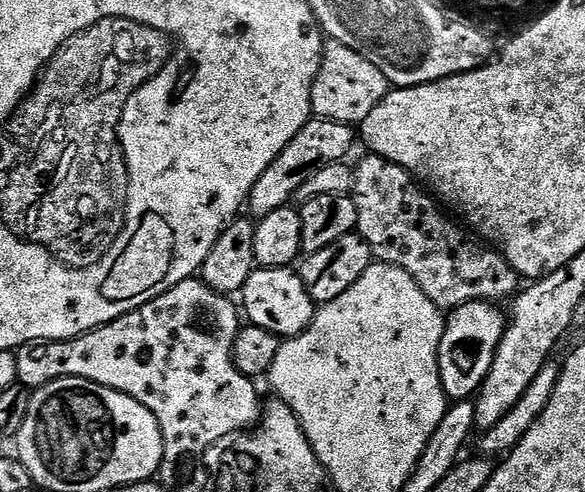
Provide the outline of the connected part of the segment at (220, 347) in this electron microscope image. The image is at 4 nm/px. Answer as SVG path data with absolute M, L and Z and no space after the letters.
M203 278L187 279L154 297L154 301L110 321L105 327L96 327L77 339L27 343L16 348L16 383L35 389L62 377L82 377L134 397L134 401L146 405L146 409L154 413L165 441L175 441L178 445L180 451L165 450L164 453L165 464L174 465L182 458L182 453L191 453L195 447L206 447L227 440L237 433L247 432L260 422L262 398L252 384L255 382L242 374L232 360L234 341L242 326L241 312L237 304L235 307L232 302L229 296L210 289L204 284Z

